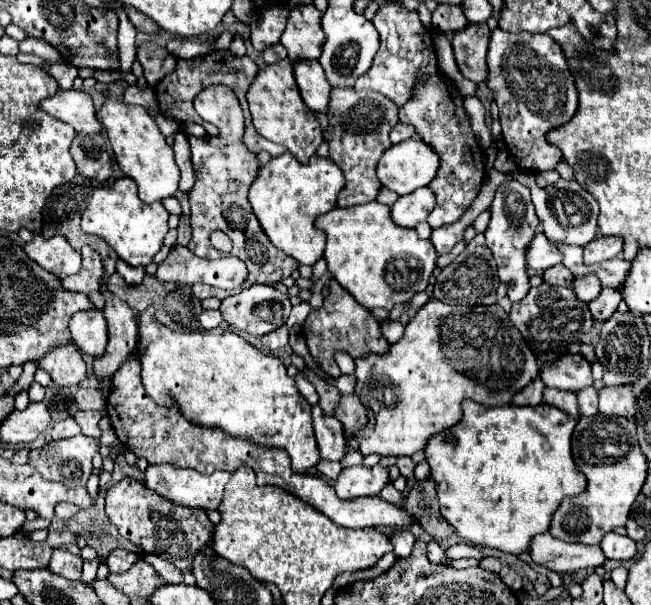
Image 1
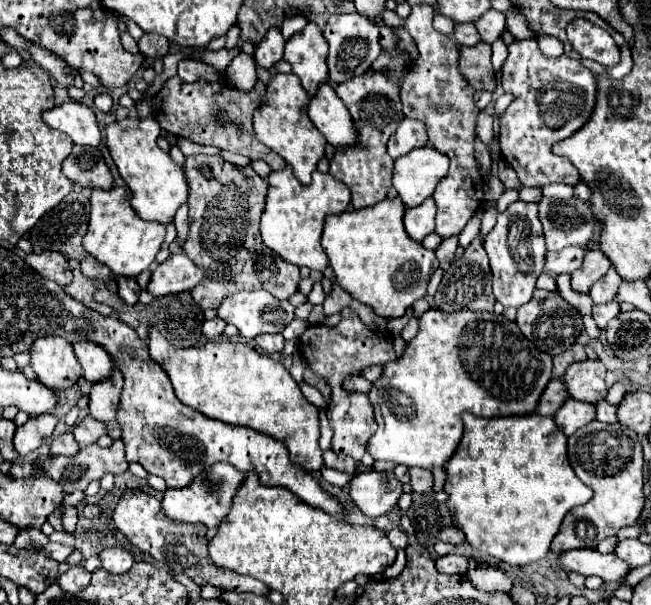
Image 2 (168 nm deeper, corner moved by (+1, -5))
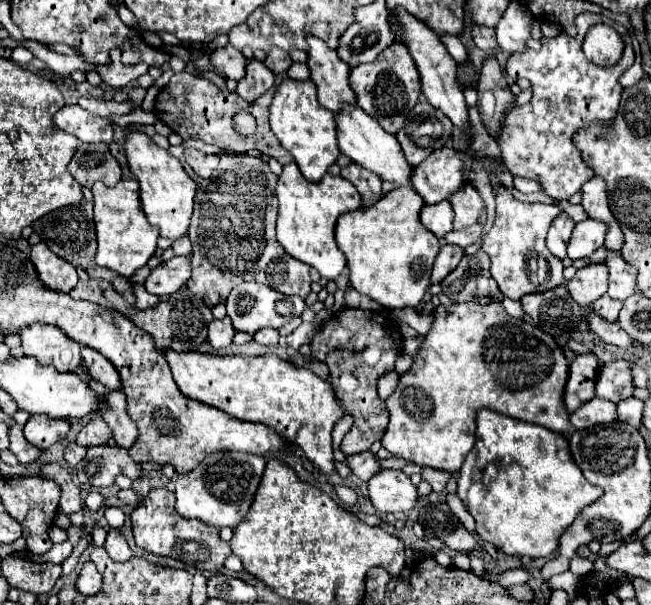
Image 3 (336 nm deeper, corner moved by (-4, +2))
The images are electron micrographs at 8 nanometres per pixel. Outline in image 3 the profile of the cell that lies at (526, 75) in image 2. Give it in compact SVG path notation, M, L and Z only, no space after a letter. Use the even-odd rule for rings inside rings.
M565 33L553 39L543 37L539 51L527 49L521 53L513 53L505 65L505 71L509 77L515 77L515 79L527 77L531 81L533 97L527 105L513 109L505 119L505 127L499 135L499 147L501 147L505 167L513 175L521 175L541 183L543 193L547 193L553 199L569 199L571 195L575 195L581 189L581 185L593 177L593 171L583 163L577 147L573 147L571 135L593 121L607 121L617 115L617 107L619 107L621 91L623 91L617 79L631 63L633 63L633 47L629 37L627 37L627 51L623 51L621 59L613 67L599 67L595 63L585 61L585 55L581 51L581 41Z

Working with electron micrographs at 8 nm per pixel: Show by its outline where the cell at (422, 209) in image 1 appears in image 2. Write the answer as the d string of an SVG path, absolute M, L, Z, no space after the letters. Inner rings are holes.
M428 198L424 204L416 208L408 208L404 214L404 226L412 240L422 242L430 232L434 232L434 218L436 218L436 204Z

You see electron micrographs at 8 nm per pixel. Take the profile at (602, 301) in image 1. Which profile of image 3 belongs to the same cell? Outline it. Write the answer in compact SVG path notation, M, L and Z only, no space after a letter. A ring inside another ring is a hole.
M609 295L605 297L599 297L595 303L593 303L593 309L605 319L605 321L617 321L617 315L619 315L619 309L621 309L621 301L617 299L611 299Z

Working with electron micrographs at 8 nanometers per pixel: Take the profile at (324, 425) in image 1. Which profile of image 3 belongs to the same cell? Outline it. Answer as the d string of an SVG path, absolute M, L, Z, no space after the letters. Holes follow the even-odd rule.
M369 451L357 453L357 455L349 455L345 463L349 465L351 473L357 475L361 481L367 481L373 473L377 473L377 469L381 469L377 457L373 453L369 453Z

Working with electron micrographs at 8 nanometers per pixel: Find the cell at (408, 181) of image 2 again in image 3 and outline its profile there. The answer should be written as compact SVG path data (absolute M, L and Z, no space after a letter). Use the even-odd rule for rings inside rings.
M451 147L435 149L423 163L411 171L411 187L423 197L425 203L437 203L447 199L467 181L469 157L467 153Z

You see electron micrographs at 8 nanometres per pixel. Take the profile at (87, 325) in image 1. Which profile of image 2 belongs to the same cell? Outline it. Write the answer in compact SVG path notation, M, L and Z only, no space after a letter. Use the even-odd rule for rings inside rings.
M78 342L74 344L74 352L76 358L82 366L84 378L90 384L98 384L108 380L110 372L112 372L112 358L108 356L108 352L104 352L104 348L96 346L96 344L88 344L88 342Z

